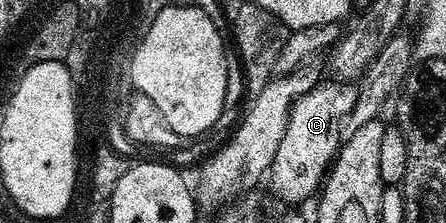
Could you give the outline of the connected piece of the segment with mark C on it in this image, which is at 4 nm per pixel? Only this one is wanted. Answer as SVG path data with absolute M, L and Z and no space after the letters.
M332 82L333 84L318 83L317 87L309 92L304 92L302 96L294 102L289 110L289 121L287 130L279 142L279 150L275 150L273 164L267 173L267 184L269 188L282 200L285 206L301 206L308 196L316 197L323 181L334 160L337 159L338 151L343 143L343 125L349 119L349 111L355 106L357 101L357 88L349 82Z

